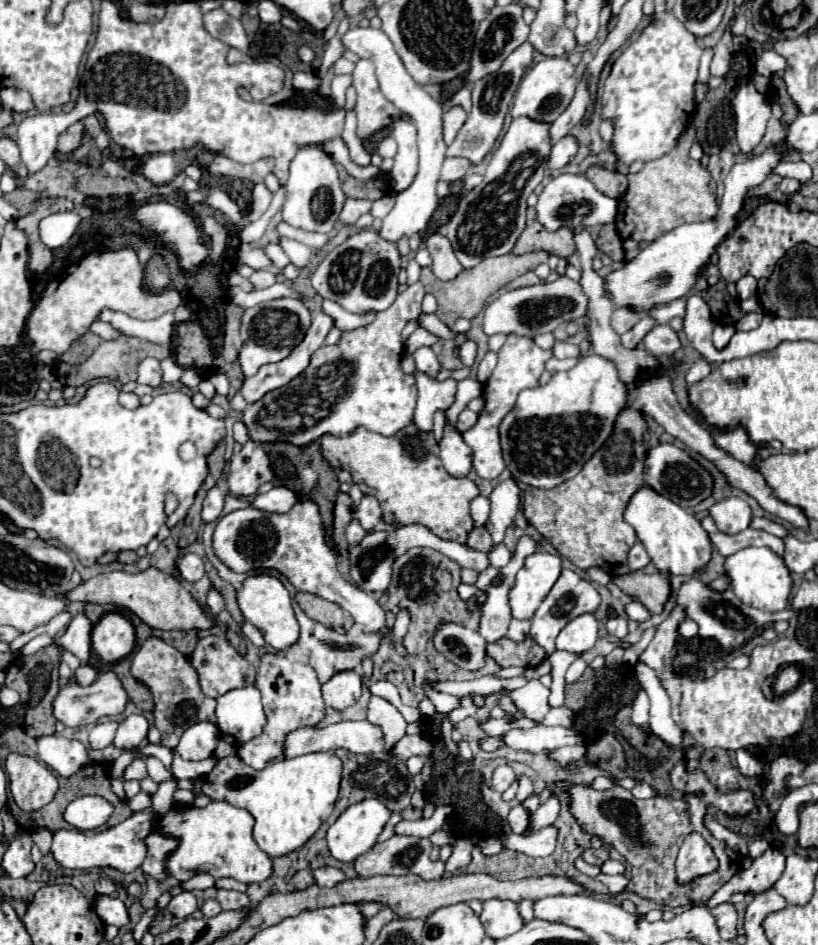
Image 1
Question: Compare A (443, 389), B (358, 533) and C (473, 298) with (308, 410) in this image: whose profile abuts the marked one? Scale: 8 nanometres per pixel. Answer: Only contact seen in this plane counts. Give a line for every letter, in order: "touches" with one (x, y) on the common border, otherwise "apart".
A: touches (416, 399)
B: apart
C: touches (423, 285)

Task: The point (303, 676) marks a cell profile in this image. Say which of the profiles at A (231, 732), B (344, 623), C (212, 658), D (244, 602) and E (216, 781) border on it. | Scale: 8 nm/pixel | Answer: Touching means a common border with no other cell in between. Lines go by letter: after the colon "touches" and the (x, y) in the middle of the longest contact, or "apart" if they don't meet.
A: touches (264, 714)
B: apart
C: touches (255, 674)
D: touches (277, 652)
E: touches (257, 768)

